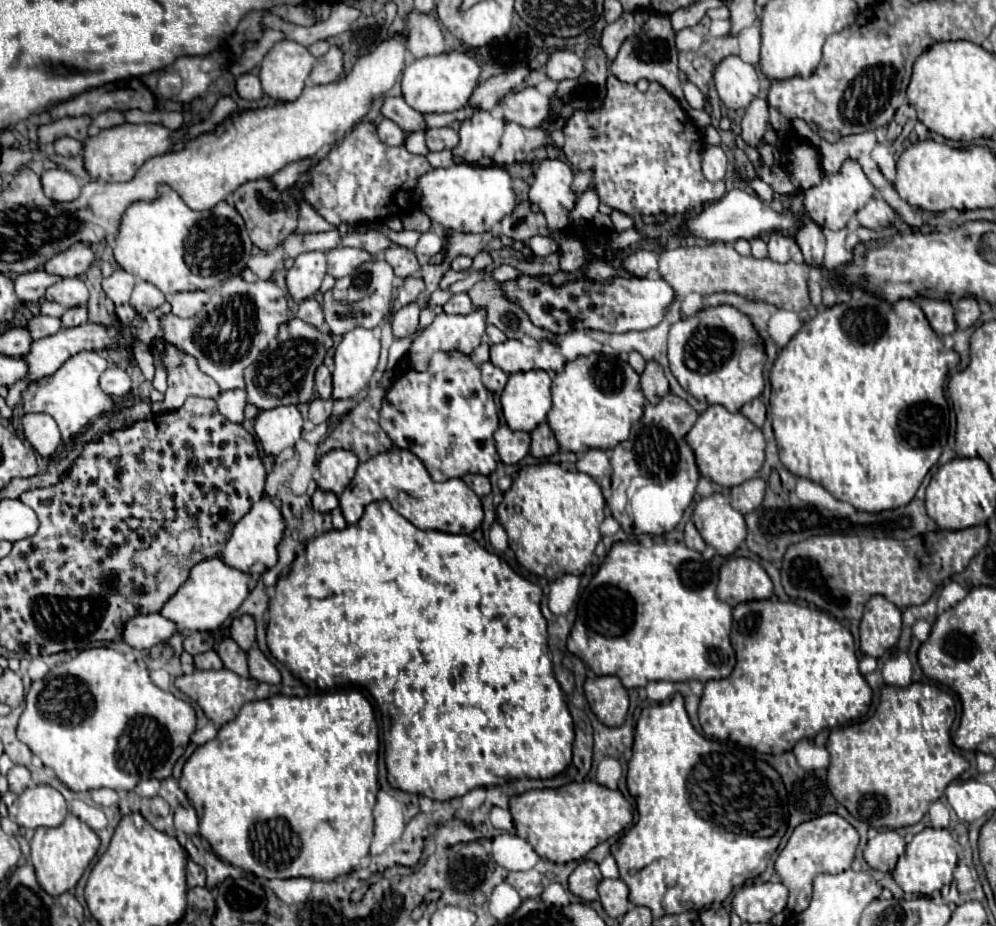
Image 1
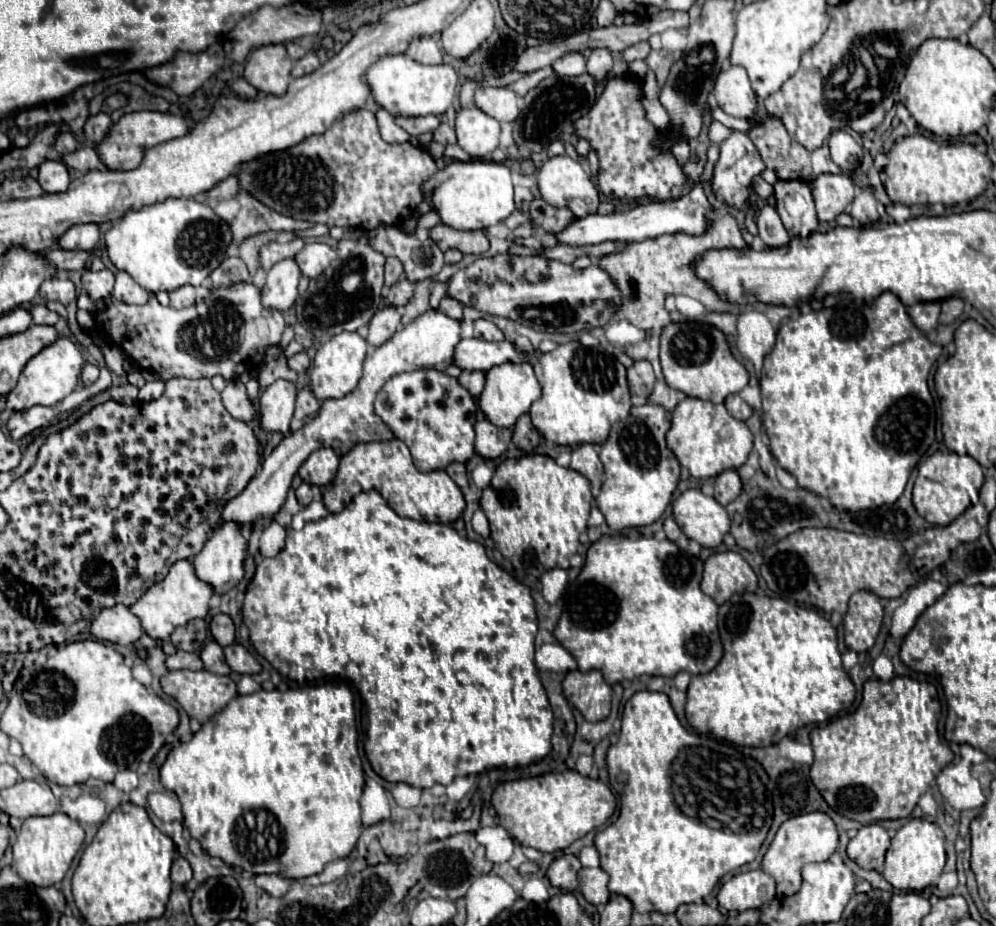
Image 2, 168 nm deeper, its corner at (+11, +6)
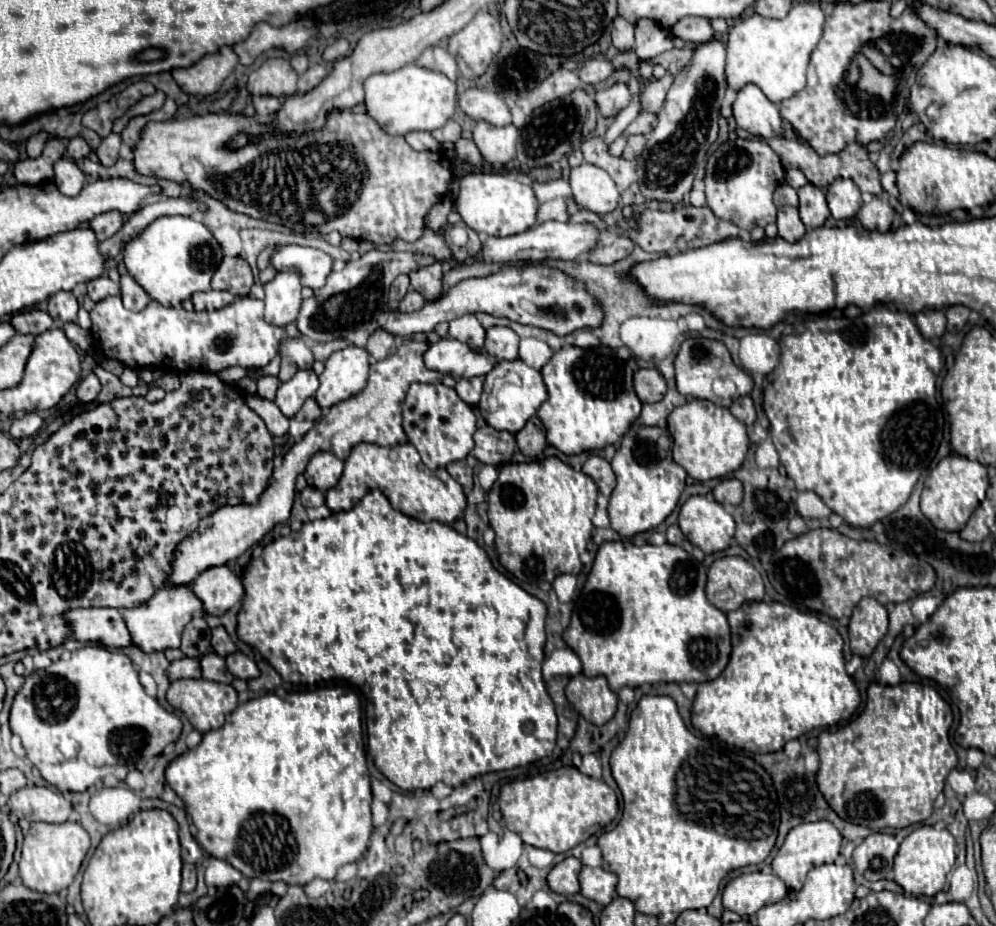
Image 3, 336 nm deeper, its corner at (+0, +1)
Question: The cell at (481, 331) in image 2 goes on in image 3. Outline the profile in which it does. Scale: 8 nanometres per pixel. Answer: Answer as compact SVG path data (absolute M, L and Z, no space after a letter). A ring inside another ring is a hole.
M492 326L486 330L486 352L498 360L518 358L518 334L506 326Z

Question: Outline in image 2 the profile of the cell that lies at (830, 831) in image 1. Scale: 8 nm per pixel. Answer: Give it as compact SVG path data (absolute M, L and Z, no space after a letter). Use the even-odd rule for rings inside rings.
M817 811L787 819L779 827L775 839L771 841L761 865L763 871L777 881L777 897L781 899L797 893L797 889L801 887L801 867L811 861L827 861L831 853L835 853L837 845L839 845L839 833L829 815Z

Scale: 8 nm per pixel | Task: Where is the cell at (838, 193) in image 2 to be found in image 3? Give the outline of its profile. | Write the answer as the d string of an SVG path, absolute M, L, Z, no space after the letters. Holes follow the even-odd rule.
M836 178L836 182L830 184L830 188L826 190L826 200L836 220L856 216L856 212L862 206L862 196L858 186L846 178Z

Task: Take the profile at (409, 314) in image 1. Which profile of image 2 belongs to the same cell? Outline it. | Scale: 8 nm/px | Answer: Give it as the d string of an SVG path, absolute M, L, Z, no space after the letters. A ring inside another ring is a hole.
M385 307L381 311L377 311L373 315L373 319L369 321L369 333L365 337L365 341L371 345L371 347L379 347L383 345L401 325L401 313L395 309L395 307Z

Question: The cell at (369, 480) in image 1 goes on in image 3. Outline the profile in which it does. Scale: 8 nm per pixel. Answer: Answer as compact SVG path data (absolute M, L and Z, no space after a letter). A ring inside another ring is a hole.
M376 444L356 446L344 462L344 474L340 482L326 492L326 506L332 512L350 510L362 500L364 494L374 488L380 488L386 494L394 510L400 510L402 514L420 522L436 520L442 524L454 524L458 518L464 516L466 510L466 496L462 486L444 468L430 470L412 444L394 448L382 448Z

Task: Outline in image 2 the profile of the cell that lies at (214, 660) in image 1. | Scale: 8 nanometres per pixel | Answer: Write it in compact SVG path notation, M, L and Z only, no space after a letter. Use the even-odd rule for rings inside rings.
M177 651L175 655L169 655L165 665L167 665L169 671L175 671L175 669L199 671L199 669L203 669L203 663L201 663L199 655L197 653L187 653L187 651Z

